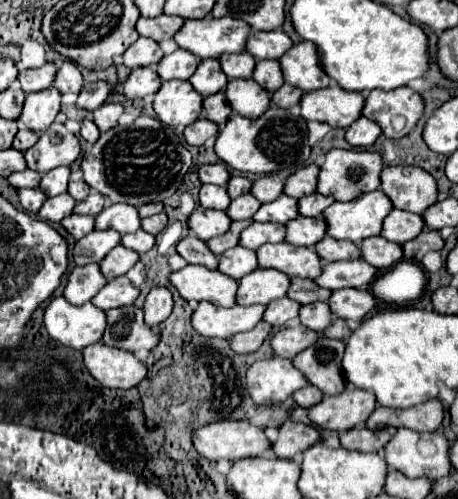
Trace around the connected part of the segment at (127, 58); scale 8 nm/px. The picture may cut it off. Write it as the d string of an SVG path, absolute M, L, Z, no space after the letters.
M140 36L126 52L124 52L124 64L128 68L140 68L140 66L156 66L162 60L164 52L160 44L152 38Z

